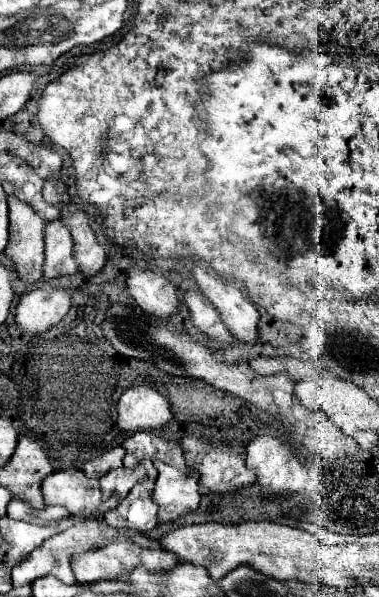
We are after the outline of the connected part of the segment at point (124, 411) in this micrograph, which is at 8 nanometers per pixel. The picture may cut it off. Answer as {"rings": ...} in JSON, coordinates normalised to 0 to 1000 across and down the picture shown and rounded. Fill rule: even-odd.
{"rings":[[[383,643],[335,650],[325,657],[309,677],[309,693],[309,714],[335,727],[372,720],[420,720],[456,700],[441,667]]]}

